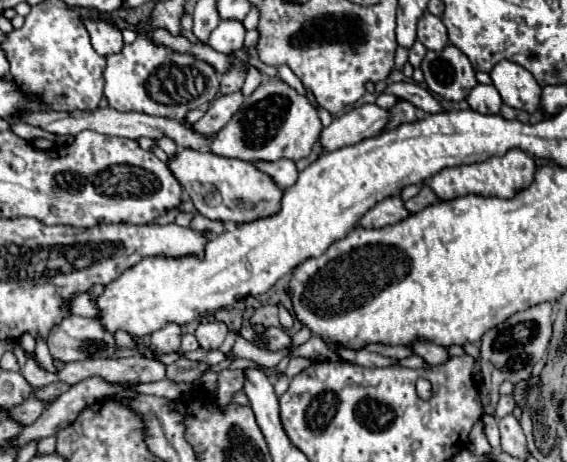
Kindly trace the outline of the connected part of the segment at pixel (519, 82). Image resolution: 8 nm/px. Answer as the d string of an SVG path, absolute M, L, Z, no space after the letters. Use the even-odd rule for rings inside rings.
M501 60L493 66L491 80L507 106L525 112L535 112L539 108L541 86L523 66Z

